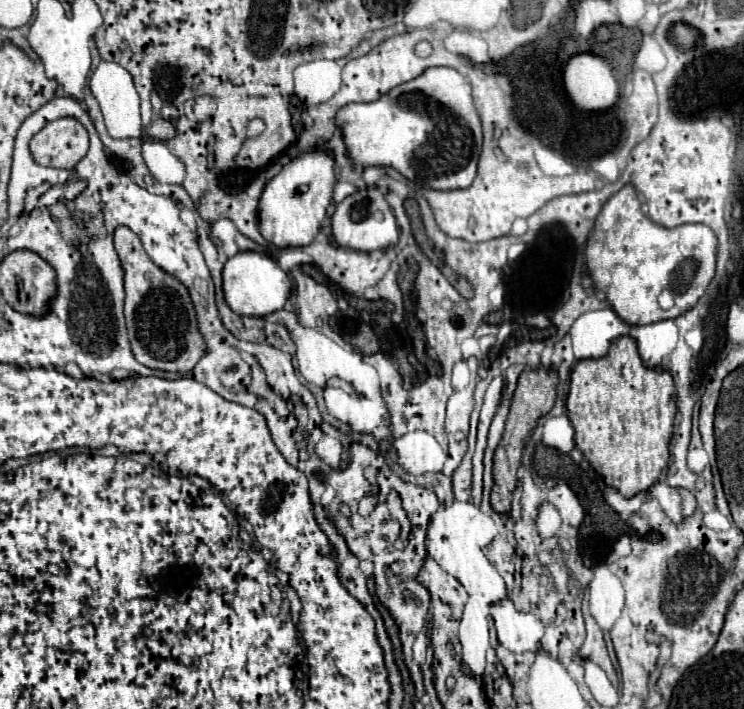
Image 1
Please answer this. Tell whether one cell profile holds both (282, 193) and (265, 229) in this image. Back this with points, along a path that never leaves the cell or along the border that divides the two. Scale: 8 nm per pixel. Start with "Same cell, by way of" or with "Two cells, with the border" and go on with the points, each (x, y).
Same cell, by way of (271, 211)

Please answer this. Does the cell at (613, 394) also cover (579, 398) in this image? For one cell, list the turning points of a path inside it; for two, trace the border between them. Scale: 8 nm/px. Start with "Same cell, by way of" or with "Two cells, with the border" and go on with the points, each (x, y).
Same cell, by way of (584, 392)

